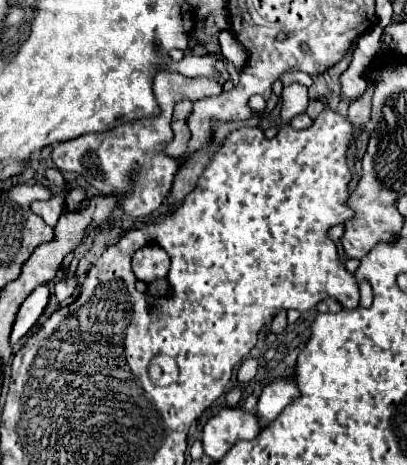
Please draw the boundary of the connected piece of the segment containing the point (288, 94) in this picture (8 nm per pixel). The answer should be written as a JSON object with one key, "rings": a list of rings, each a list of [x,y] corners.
{"rings":[[[291,84],[283,88],[283,110],[281,110],[281,122],[289,124],[293,116],[303,114],[309,106],[309,94],[307,86],[303,84]]]}

